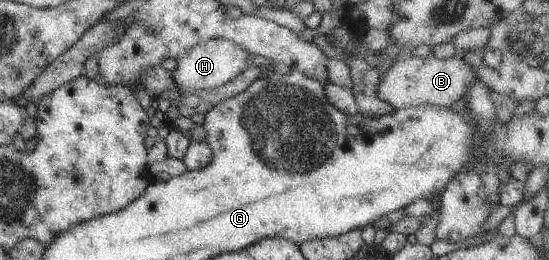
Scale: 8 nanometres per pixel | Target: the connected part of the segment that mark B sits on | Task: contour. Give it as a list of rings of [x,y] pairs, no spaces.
[[[432,55],[427,57],[398,56],[386,71],[380,73],[380,83],[377,95],[380,101],[390,103],[395,109],[400,107],[418,107],[418,105],[436,105],[436,107],[449,107],[458,100],[466,87],[476,78],[472,67],[462,58],[456,56],[450,59],[438,59]]]

